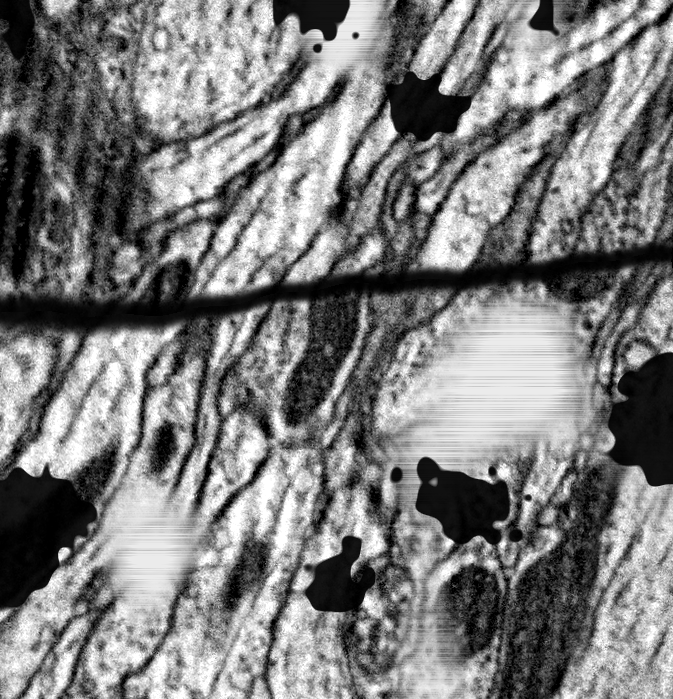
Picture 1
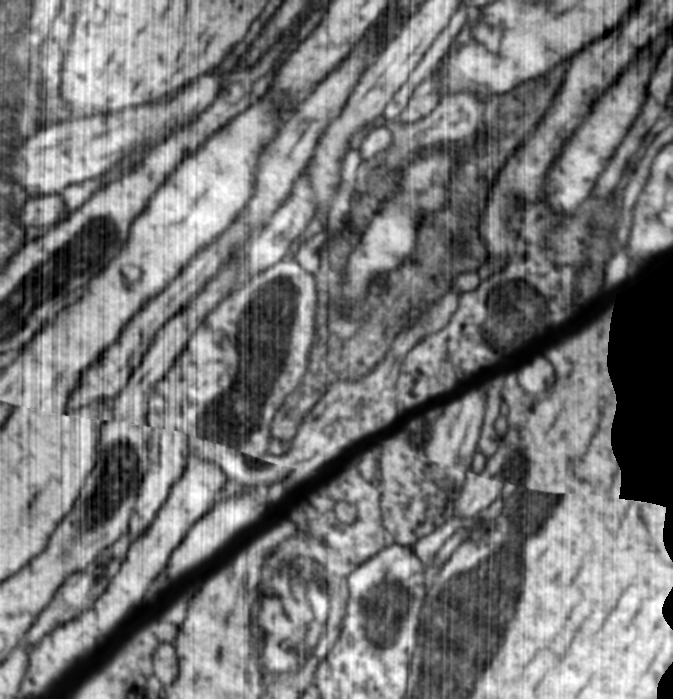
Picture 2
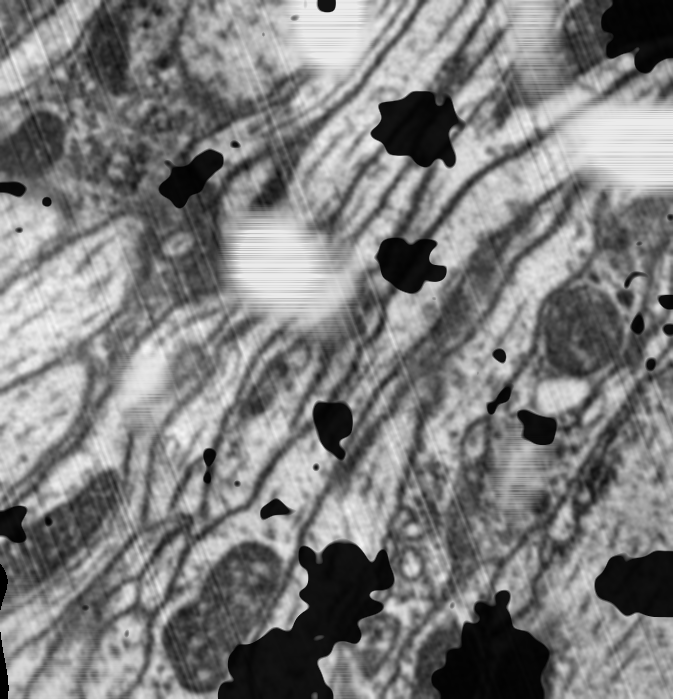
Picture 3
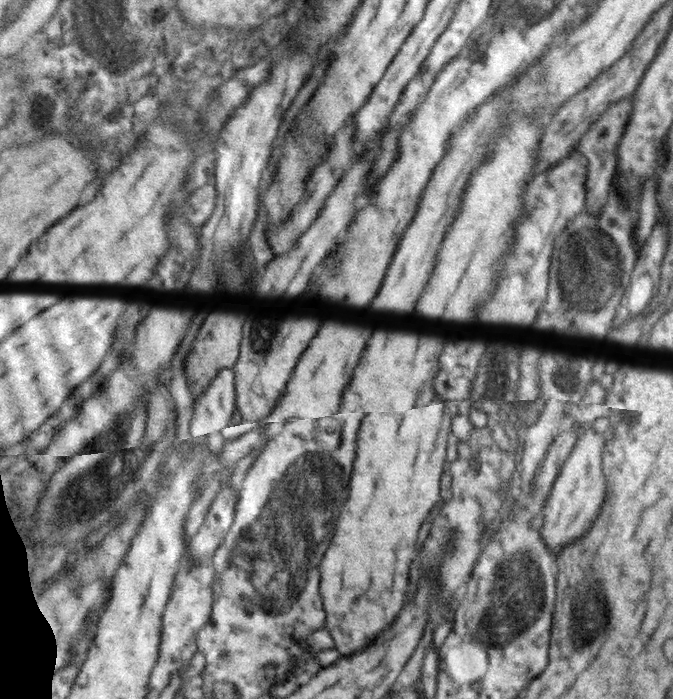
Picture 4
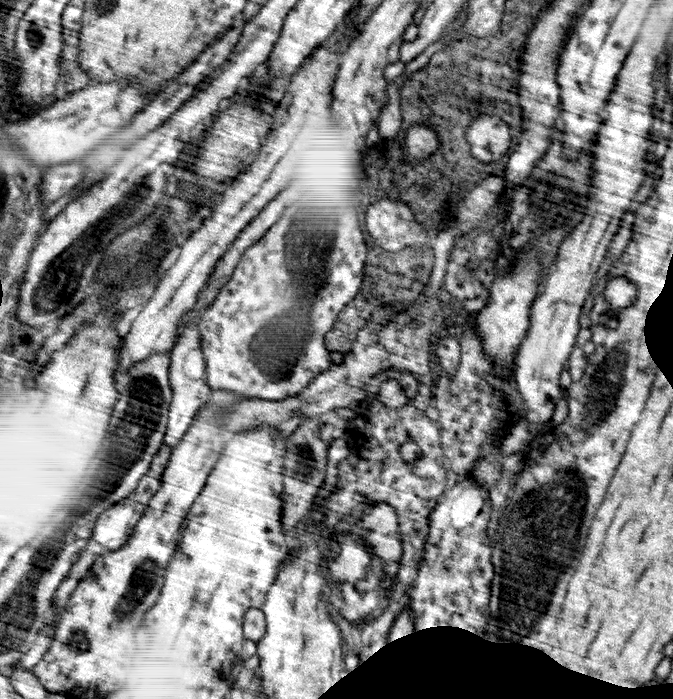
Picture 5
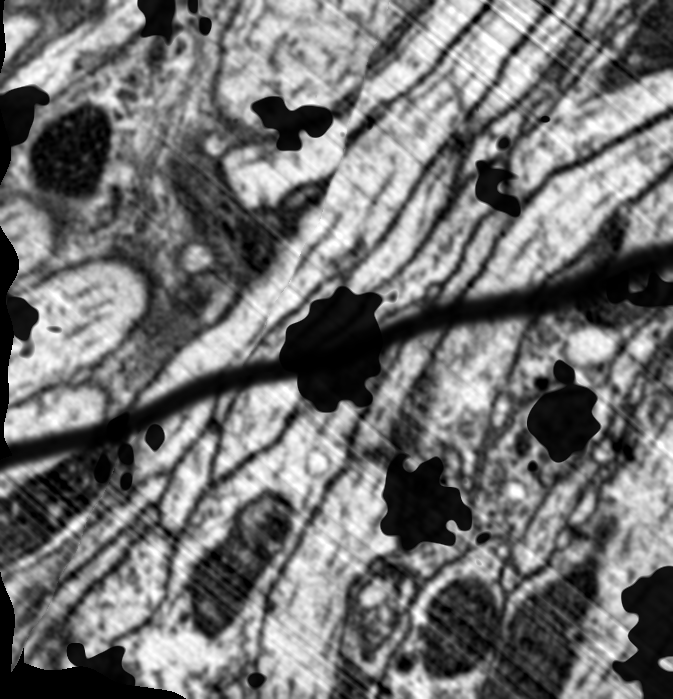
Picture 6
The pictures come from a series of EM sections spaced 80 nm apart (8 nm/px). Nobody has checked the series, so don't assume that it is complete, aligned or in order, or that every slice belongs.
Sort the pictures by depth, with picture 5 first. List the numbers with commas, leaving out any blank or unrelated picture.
5, 2, 1, 6, 3, 4

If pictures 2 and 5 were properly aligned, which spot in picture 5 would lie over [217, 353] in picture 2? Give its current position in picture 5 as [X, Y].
[266, 277]

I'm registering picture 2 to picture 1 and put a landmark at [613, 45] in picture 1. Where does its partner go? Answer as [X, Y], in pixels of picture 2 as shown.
[561, 56]

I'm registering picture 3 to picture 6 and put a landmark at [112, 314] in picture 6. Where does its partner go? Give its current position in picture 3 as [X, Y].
[76, 310]

